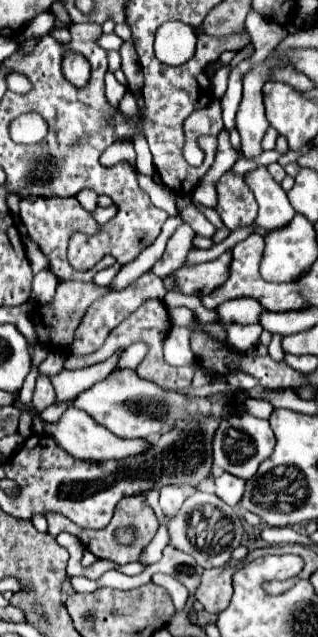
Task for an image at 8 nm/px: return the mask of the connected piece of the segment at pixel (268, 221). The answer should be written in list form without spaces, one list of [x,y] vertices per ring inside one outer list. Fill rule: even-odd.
[[[257,168],[257,170],[249,172],[247,184],[251,186],[251,190],[255,192],[255,198],[259,202],[257,224],[261,224],[261,228],[279,230],[293,220],[295,210],[289,204],[283,188],[269,176],[267,168]]]

